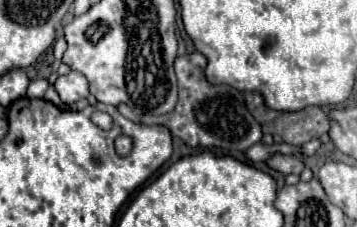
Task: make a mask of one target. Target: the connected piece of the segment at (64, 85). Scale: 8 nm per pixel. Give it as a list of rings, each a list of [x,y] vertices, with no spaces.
[[[69,71],[67,75],[59,75],[57,81],[53,83],[53,89],[59,93],[61,101],[69,105],[89,95],[87,79],[79,71]]]

